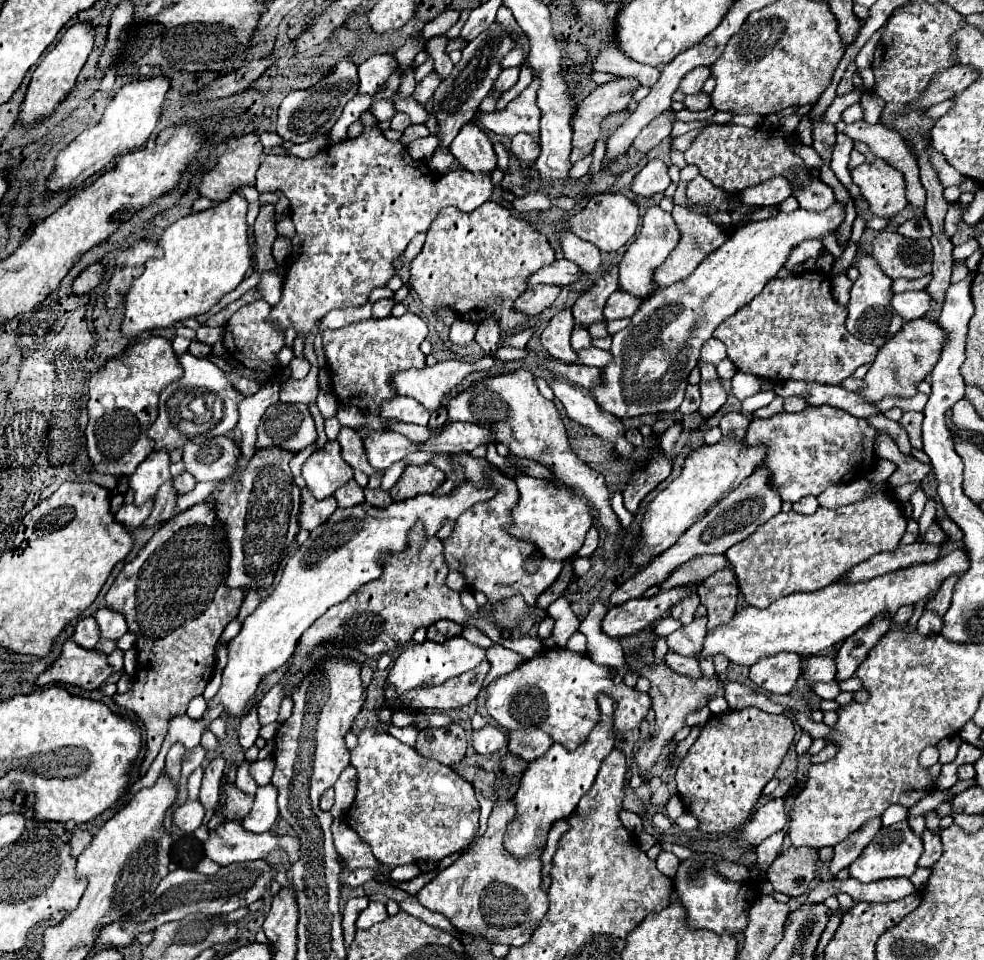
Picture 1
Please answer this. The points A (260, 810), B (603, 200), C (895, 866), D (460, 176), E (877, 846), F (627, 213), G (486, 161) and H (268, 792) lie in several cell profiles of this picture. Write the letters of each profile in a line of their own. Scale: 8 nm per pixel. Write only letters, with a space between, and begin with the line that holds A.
A H
B F
C E
D
G

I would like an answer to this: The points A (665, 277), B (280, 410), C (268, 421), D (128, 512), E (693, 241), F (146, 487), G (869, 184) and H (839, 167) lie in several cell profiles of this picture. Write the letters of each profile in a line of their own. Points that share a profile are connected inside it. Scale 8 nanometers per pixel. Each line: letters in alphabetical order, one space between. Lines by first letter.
A E
B C
D
F
G
H

